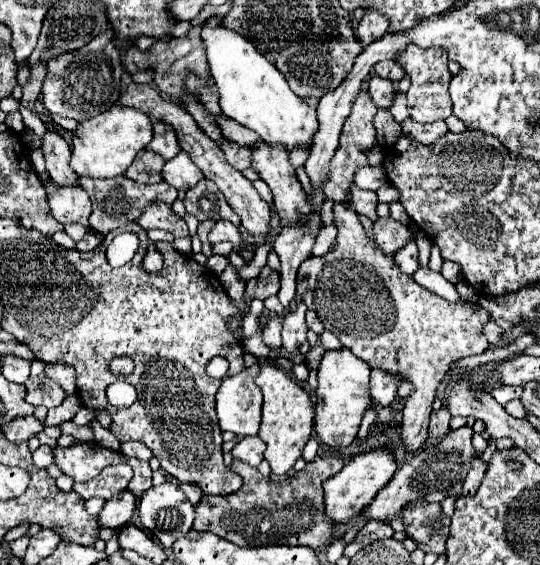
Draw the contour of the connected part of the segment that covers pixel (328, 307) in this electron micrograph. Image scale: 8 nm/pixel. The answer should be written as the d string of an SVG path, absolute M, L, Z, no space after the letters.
M335 202L333 206L337 238L333 250L323 256L309 256L297 274L297 294L307 304L309 310L317 312L319 320L325 324L325 330L333 332L343 346L351 348L351 352L365 360L373 370L383 370L393 376L399 376L403 382L413 384L413 392L405 400L403 408L403 430L401 438L405 450L415 452L427 442L427 426L431 416L431 406L435 400L437 386L441 384L447 370L461 358L481 354L489 348L487 338L481 334L481 326L489 320L487 312L473 312L465 304L449 304L441 296L433 294L431 290L417 284L411 276L399 272L393 258L383 254L375 242L371 242L365 234L365 228L359 222L355 210Z

